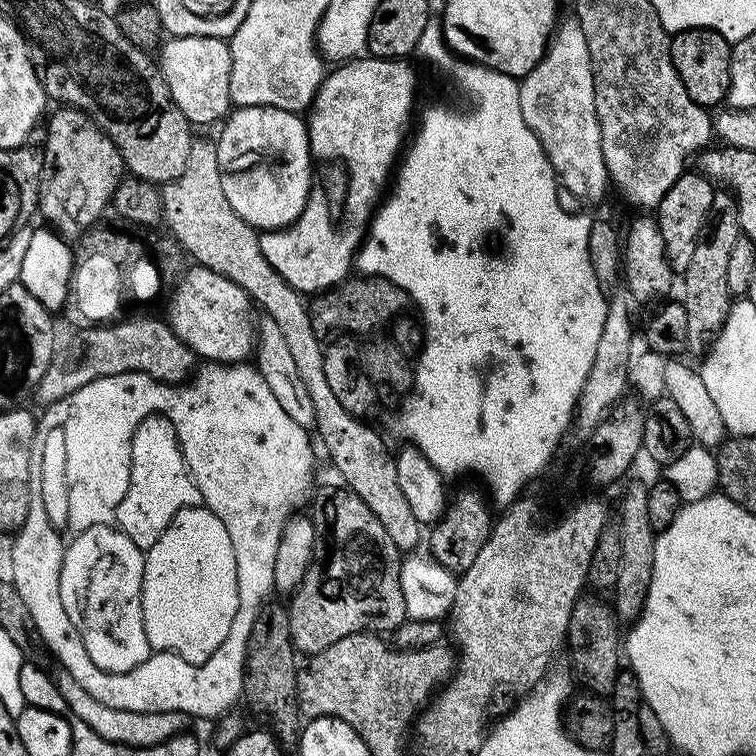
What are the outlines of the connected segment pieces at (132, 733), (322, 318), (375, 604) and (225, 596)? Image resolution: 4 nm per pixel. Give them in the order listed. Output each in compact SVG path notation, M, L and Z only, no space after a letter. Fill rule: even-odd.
M57 667L54 679L58 686L58 694L66 698L68 712L78 714L94 734L106 738L106 742L124 744L128 748L145 748L146 746L158 746L162 741L172 736L181 735L185 731L183 712L135 712L134 710L114 710L114 706L106 706L94 698L94 694L86 694L86 689L81 686L74 674L70 674L62 667Z
M349 278L343 284L326 292L321 292L311 301L310 311L312 313L312 325L314 334L321 338L332 338L337 334L348 334L344 332L372 332L375 328L391 325L409 307L410 297L408 291L402 286L383 278L360 278L355 280Z
M317 487L310 500L310 517L315 524L316 543L305 576L290 596L292 604L287 605L292 647L300 654L321 652L326 650L326 646L334 646L338 638L346 638L355 632L395 633L396 627L408 615L406 598L402 598L400 585L401 549L390 542L390 534L386 534L382 522L374 518L374 510L370 510L370 506L366 506L366 502L362 502L362 498L358 498L351 488L339 487Z
M204 505L179 510L158 542L145 551L141 608L144 632L153 651L172 652L191 665L204 665L226 640L238 612L237 559L226 526Z

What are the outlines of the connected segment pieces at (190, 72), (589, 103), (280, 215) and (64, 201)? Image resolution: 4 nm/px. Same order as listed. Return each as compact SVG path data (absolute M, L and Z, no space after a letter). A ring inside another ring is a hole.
M174 36L165 41L164 49L158 55L158 67L164 81L168 83L174 102L182 110L188 123L199 126L203 120L219 121L232 104L229 41L213 36Z
M575 18L561 19L544 57L520 80L520 109L522 118L526 118L526 126L534 130L540 145L548 155L548 161L563 191L585 200L588 204L596 204L610 190L610 179L606 162L603 161L602 136L599 134L599 120L595 114L595 78L592 73L590 48L586 42L586 34Z
M254 104L237 107L223 124L224 129L216 140L216 153L226 202L234 206L234 214L241 216L251 228L289 227L302 214L314 183L307 123L297 113Z
M71 106L57 109L52 117L47 117L48 137L42 147L45 170L38 212L60 236L76 240L110 208L121 180L125 179L126 169L118 146L114 146L110 137L85 112Z

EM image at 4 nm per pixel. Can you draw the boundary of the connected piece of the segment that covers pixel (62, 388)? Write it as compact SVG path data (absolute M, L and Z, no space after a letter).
M165 319L120 321L87 327L79 333L79 340L72 346L59 349L39 380L35 399L54 406L89 382L120 373L146 372L148 376L173 386L185 383L191 377L196 368L195 352L174 334Z

